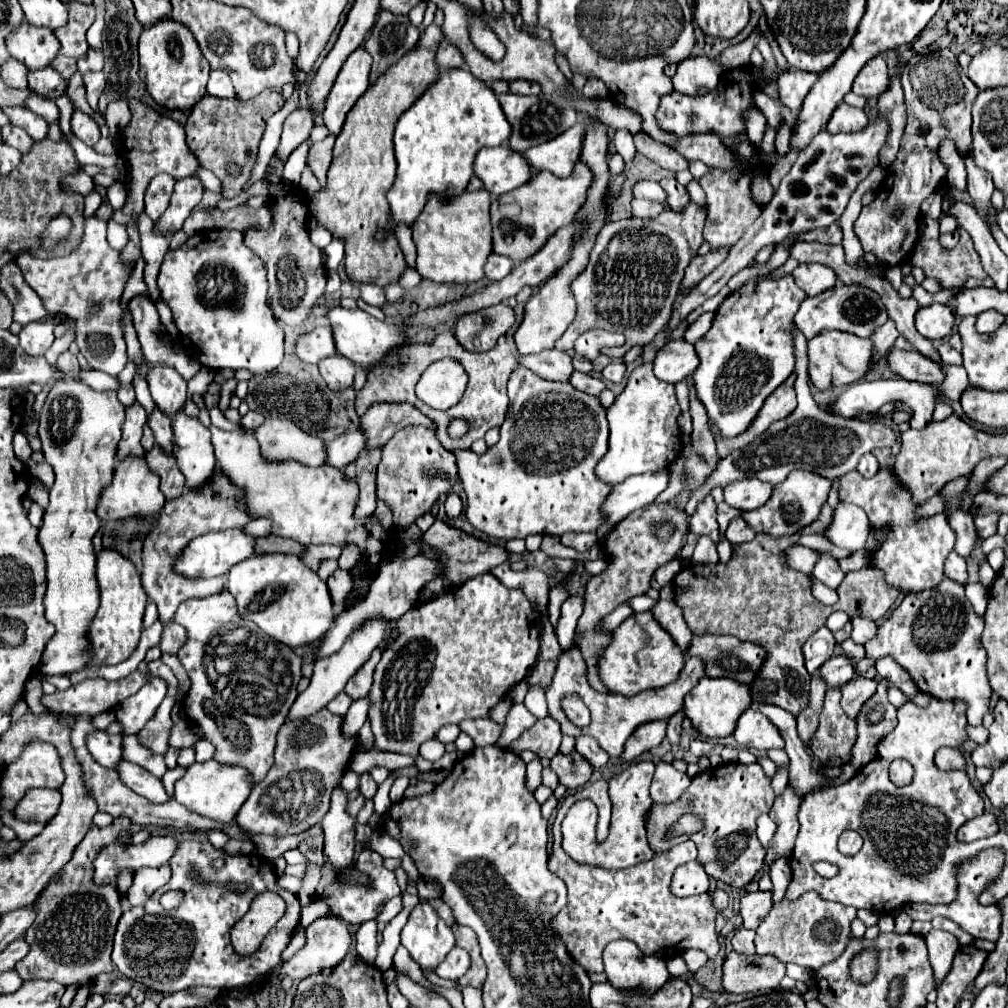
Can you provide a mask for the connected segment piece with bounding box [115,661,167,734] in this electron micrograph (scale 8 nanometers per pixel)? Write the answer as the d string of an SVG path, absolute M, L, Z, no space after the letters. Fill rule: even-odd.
M145 661L139 664L138 670L149 678L149 686L115 708L115 720L121 724L123 734L137 734L153 718L167 692L165 682L150 673Z

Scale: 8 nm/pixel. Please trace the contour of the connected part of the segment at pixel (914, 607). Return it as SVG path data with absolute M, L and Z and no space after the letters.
M945 578L935 588L907 594L883 626L879 626L877 636L865 644L865 658L879 660L887 654L893 656L925 694L941 700L965 700L969 724L979 726L991 698L981 632L983 618L973 612L965 588Z

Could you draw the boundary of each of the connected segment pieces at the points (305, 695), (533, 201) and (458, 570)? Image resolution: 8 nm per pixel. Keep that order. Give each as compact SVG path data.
M373 618L371 622L365 622L359 630L355 630L349 636L349 640L339 650L339 654L331 654L327 658L317 658L315 660L315 672L311 676L311 684L309 684L309 688L305 692L301 692L297 696L293 708L289 710L287 720L307 718L307 716L313 716L319 710L323 710L345 688L345 682L359 670L359 666L363 666L363 662L369 658L371 650L375 650L385 640L385 632L387 632L387 622L383 618Z
M579 162L571 176L559 178L551 172L535 174L529 184L511 190L509 194L493 198L491 224L493 224L493 252L507 256L511 260L523 262L537 254L549 236L559 228L573 222L575 214L587 200L587 190L593 182L593 172L587 164Z
M439 518L435 520L435 524L425 534L421 534L421 542L429 544L433 550L439 552L441 576L445 576L455 586L463 584L469 578L475 578L479 574L489 572L493 566L499 566L501 562L507 562L507 550L491 546L487 542L481 542L481 540L477 540L477 538L473 538L461 530L455 530L455 528L447 526L445 522L441 522Z

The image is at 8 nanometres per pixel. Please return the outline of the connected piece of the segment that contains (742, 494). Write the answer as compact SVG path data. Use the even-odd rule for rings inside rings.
M749 478L749 480L741 480L741 482L731 482L723 490L723 494L725 494L725 502L731 508L755 510L769 500L771 490L773 490L773 486L769 482Z

